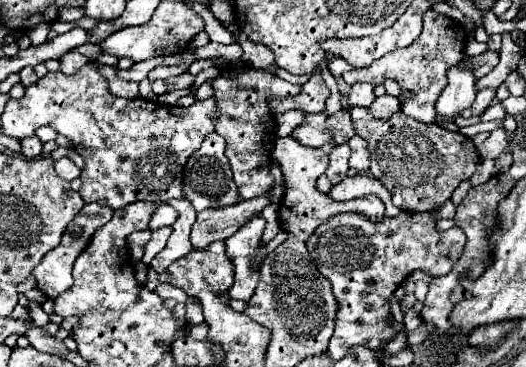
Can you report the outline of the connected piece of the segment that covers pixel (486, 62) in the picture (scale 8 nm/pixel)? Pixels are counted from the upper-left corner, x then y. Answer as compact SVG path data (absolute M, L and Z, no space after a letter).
M486 51L486 53L482 53L482 55L476 55L476 57L466 59L466 61L462 63L462 67L472 69L474 75L476 75L476 79L480 79L480 77L484 77L486 73L490 73L490 71L496 67L496 63L498 63L498 53Z

